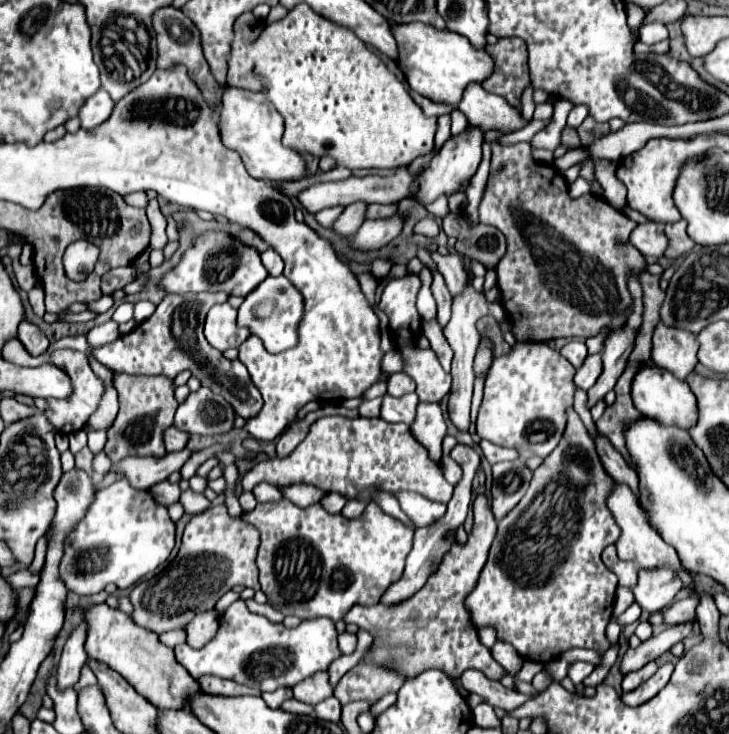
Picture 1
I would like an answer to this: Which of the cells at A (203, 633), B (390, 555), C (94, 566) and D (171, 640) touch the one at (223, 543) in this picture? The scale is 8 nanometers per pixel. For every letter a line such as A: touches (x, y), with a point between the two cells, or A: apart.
A: touches (195, 614)
B: touches (257, 548)
C: touches (138, 581)
D: touches (169, 630)

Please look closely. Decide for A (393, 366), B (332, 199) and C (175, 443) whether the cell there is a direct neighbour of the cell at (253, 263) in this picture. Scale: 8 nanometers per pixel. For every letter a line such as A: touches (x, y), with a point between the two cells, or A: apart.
A: apart
B: apart
C: apart

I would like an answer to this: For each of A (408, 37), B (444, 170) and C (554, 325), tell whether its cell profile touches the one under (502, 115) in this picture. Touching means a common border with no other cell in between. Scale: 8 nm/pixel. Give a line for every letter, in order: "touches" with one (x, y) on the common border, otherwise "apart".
A: touches (463, 92)
B: touches (478, 128)
C: touches (496, 130)

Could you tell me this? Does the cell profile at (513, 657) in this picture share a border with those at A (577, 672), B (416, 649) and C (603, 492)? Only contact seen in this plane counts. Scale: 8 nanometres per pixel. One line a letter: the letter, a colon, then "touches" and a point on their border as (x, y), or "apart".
A: apart
B: touches (498, 662)
C: touches (513, 647)

